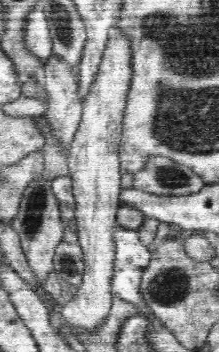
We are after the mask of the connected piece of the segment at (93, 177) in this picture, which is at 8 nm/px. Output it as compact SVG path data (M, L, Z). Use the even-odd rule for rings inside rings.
M119 24L113 26L113 34L106 41L97 74L83 96L82 118L68 152L69 177L75 197L75 230L84 252L84 280L75 289L74 298L62 306L62 316L68 326L79 329L95 329L106 319L112 304L110 280L114 271L114 228L120 206L121 175L119 148L122 140L122 122L125 104L132 86L132 41L119 32Z

